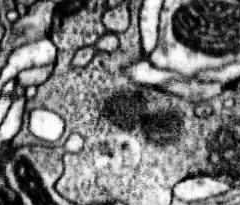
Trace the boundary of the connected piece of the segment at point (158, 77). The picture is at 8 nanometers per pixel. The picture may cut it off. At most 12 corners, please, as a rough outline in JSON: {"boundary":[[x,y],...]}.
{"boundary":[[146,58],[124,66],[136,84],[158,86],[168,80],[186,80],[176,72],[154,68]]}

